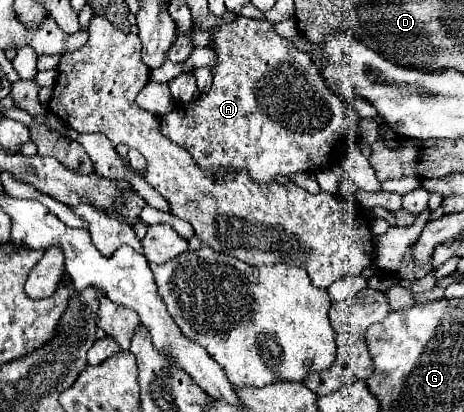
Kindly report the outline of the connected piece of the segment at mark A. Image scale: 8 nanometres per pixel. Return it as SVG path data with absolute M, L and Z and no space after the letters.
M238 17L234 23L228 23L228 25L222 25L216 29L216 41L212 43L212 47L216 49L216 55L218 55L218 65L212 67L212 75L214 75L214 81L212 81L212 89L206 93L206 95L200 95L196 101L192 103L178 103L170 113L166 113L164 117L158 119L158 125L160 125L160 133L164 137L168 137L170 141L174 141L176 145L184 147L192 159L198 163L198 167L206 169L206 171L212 171L214 177L224 177L228 171L242 171L246 169L252 177L254 183L258 185L268 185L268 183L276 183L276 177L282 175L282 177L290 177L298 171L306 171L306 173L316 173L328 165L338 165L344 161L344 157L348 155L350 147L354 145L356 141L356 129L358 129L358 121L360 121L360 115L356 113L356 109L348 103L348 101L342 101L338 99L324 83L322 79L322 73L320 69L314 65L314 61L310 57L306 57L306 53L298 51L286 37L278 35L276 29L274 29L274 23L272 21L266 21L266 19L246 19L246 17Z

